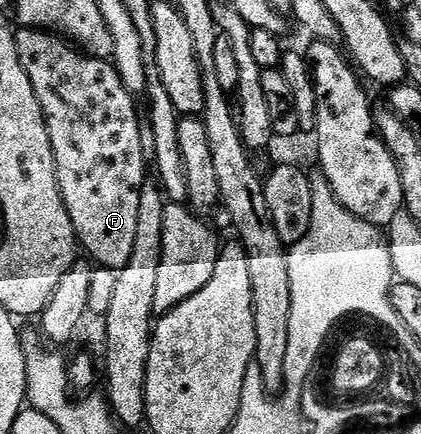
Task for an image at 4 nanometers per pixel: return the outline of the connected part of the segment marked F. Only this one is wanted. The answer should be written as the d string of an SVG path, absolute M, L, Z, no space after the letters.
M20 28L16 32L16 49L22 70L26 70L30 86L34 86L42 114L46 118L46 130L54 150L56 181L76 231L79 247L83 251L85 248L101 268L124 268L126 262L130 262L130 254L134 254L134 238L138 231L138 198L146 183L146 136L140 133L141 117L140 120L136 117L137 97L128 92L126 86L122 86L122 78L115 64L86 56L69 41L45 29Z

